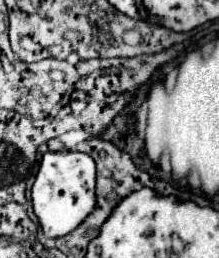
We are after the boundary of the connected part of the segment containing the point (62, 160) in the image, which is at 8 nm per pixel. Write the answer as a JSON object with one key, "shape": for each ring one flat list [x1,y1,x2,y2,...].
{"shape":[[75,151,45,153,31,189,31,199,45,237,69,235,95,209,95,161,87,153]]}

